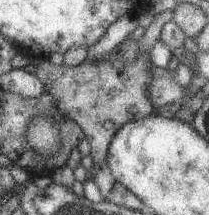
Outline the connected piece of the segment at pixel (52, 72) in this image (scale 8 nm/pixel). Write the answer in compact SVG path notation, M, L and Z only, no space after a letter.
M128 37L122 43L124 45L123 53L110 51L110 53L100 56L99 59L84 59L76 67L69 67L62 63L50 63L48 58L31 58L31 64L35 69L34 75L44 85L45 92L54 99L54 105L60 111L60 121L62 121L62 117L68 117L70 121L74 121L76 126L82 131L82 135L89 142L89 155L95 169L107 168L106 157L108 145L112 137L116 134L116 131L120 129L120 126L124 125L124 123L140 121L140 119L144 119L144 117L147 117L154 111L154 107L150 105L148 95L146 95L148 93L148 85L152 81L150 69L154 65L150 63L146 50L142 52L138 50L137 42L131 41Z

